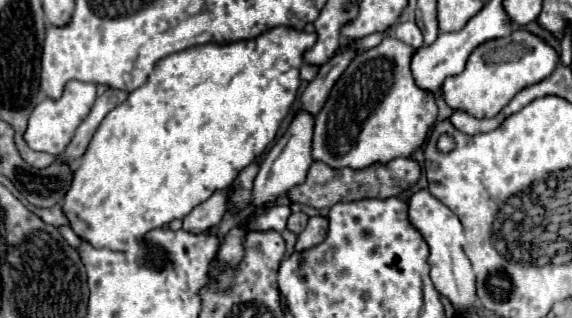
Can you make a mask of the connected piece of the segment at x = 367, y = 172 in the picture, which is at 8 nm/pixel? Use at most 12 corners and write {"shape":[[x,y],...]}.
{"shape":[[414,158],[362,170],[314,162],[292,202],[336,202],[390,198],[420,178]]}

